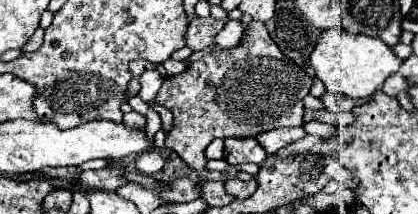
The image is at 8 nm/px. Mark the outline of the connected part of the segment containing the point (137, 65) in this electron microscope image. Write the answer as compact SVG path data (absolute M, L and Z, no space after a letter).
M134 59L134 61L130 63L130 71L132 71L134 77L140 77L146 69L160 69L160 65L156 67L154 63L150 63L150 61L146 61L146 59Z

